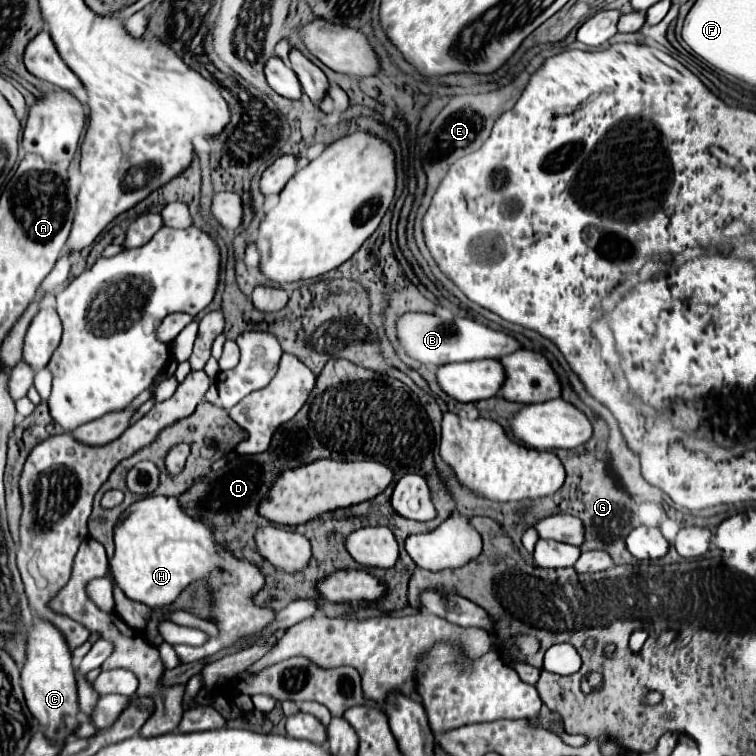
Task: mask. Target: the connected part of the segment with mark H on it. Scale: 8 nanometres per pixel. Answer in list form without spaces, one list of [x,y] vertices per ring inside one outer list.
[[[147,496],[131,504],[123,512],[123,520],[115,526],[115,556],[111,558],[111,574],[127,598],[143,602],[151,608],[171,606],[181,592],[197,580],[207,582],[211,620],[219,634],[203,646],[173,646],[181,664],[209,658],[221,650],[233,648],[239,640],[247,640],[245,648],[277,644],[285,630],[261,634],[277,616],[269,606],[255,606],[255,594],[263,590],[265,576],[261,568],[249,560],[237,558],[223,546],[213,530],[201,520],[189,516],[177,498]]]

